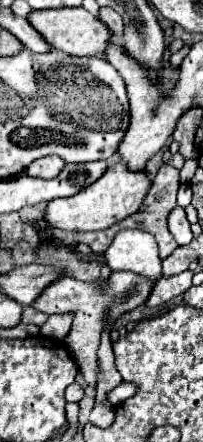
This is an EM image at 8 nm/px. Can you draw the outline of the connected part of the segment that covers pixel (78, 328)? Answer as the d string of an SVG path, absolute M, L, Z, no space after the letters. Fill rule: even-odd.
M112 271L110 277L104 279L98 277L96 281L78 281L74 277L62 277L56 283L52 283L50 287L44 289L44 293L32 303L34 309L46 313L46 315L54 315L54 313L72 313L74 321L72 327L68 331L68 335L64 337L64 343L78 367L78 371L82 373L84 381L92 387L98 385L98 357L96 351L100 347L100 335L104 331L106 319L116 323L116 319L120 319L124 313L140 307L146 303L148 295L152 293L152 279L144 279L142 275L136 275L132 271Z

